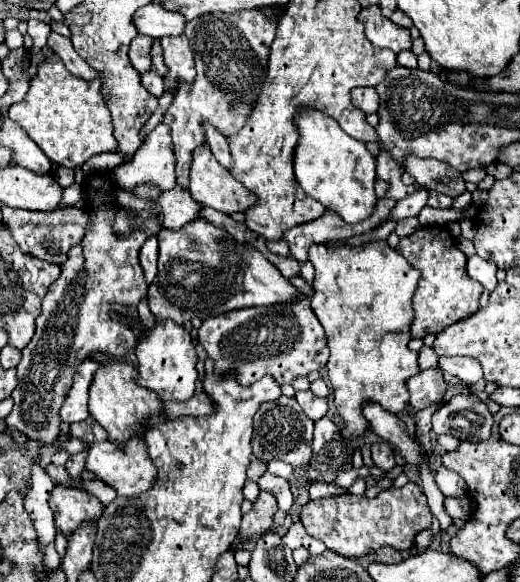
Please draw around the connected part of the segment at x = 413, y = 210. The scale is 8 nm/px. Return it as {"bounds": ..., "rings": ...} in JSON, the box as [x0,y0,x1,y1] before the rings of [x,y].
{"bounds":[390,188,428,220],"rings":[[[420,188],[416,190],[412,196],[406,196],[402,200],[398,200],[396,208],[392,210],[390,218],[392,220],[402,220],[402,218],[410,218],[410,216],[418,216],[418,212],[426,206],[428,200],[428,190]]]}

